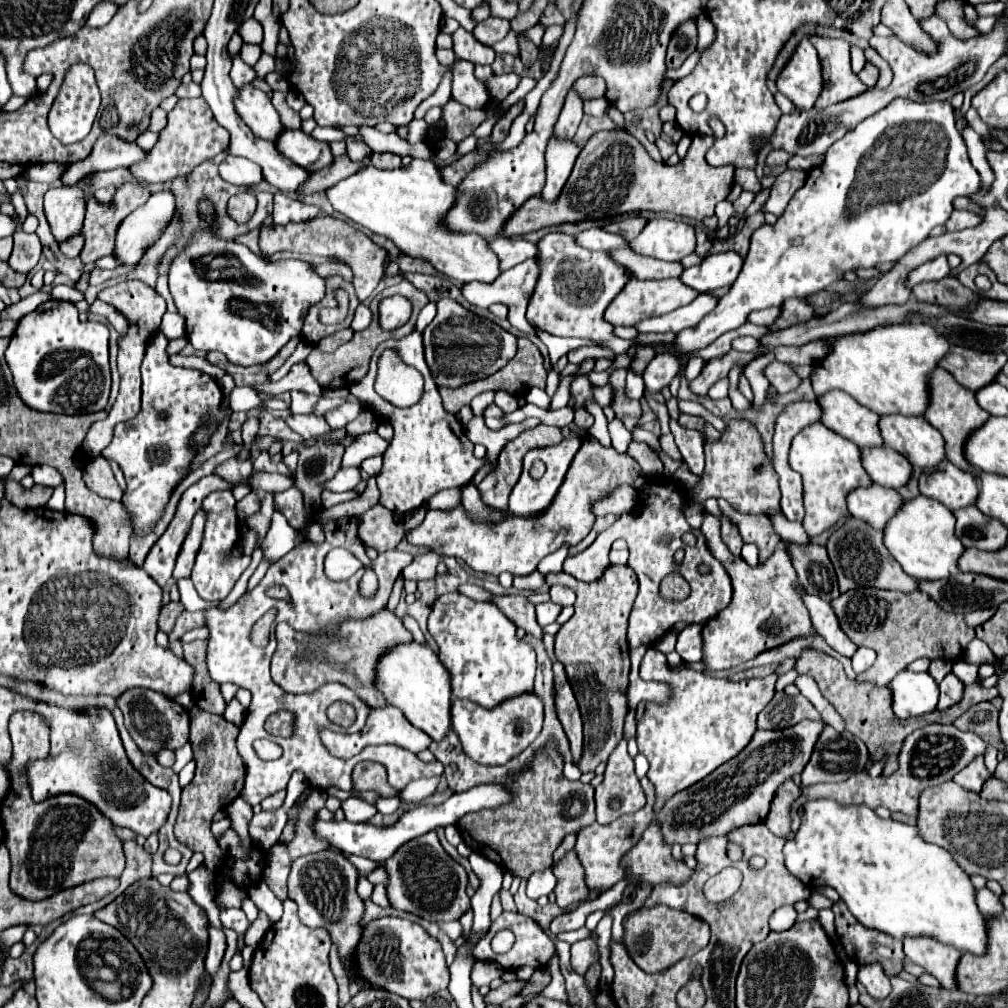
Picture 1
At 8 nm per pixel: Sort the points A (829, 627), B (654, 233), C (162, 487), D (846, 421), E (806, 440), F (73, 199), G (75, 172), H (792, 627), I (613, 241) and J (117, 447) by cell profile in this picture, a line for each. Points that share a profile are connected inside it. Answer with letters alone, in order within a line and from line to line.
A
B
C J
D
E
F
G
H
I

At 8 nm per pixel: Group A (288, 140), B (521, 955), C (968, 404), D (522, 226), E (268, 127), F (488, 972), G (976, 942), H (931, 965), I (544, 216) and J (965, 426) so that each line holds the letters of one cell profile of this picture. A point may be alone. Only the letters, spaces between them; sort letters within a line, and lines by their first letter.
A
B
C J
D I
E
F
G
H

